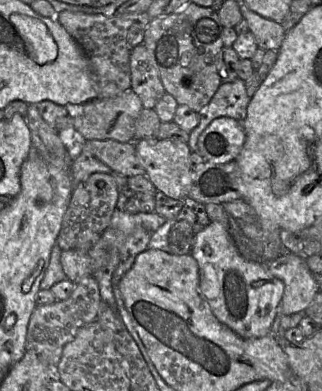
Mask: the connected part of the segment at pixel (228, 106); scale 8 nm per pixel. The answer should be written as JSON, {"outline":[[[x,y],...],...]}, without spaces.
{"outline":[[[237,78],[230,83],[222,83],[210,102],[199,111],[200,121],[189,133],[187,145],[192,152],[198,153],[198,137],[203,130],[218,117],[229,117],[243,122],[250,102],[245,81]]]}

